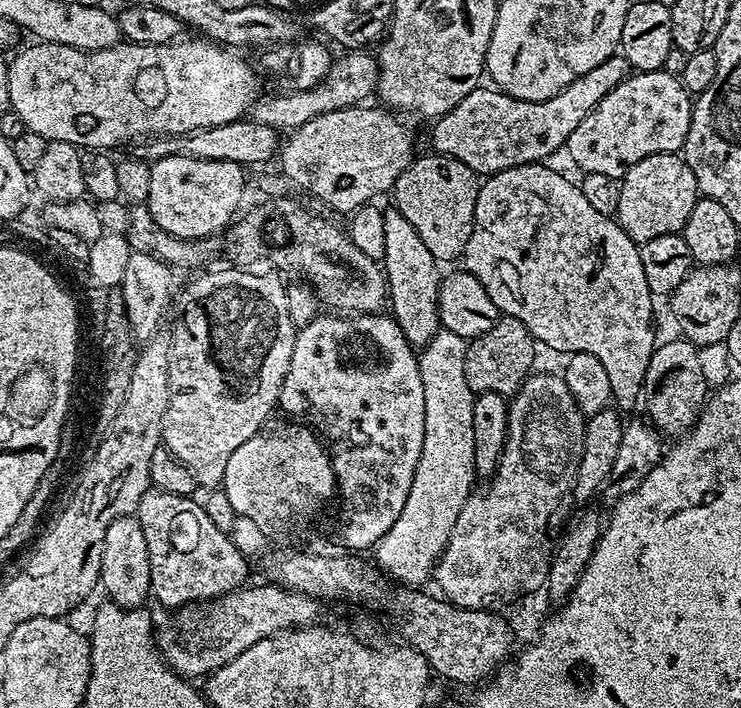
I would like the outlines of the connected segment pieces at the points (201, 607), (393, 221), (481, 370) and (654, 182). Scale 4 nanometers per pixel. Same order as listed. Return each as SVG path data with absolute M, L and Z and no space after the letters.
M277 583L260 584L257 588L245 586L214 600L189 604L175 613L176 620L159 625L155 633L156 647L164 661L178 675L185 678L203 678L218 672L238 654L250 650L267 636L279 636L297 626L307 626L317 619L319 603L313 597L281 588Z
M394 206L385 207L383 213L382 231L386 233L386 254L382 267L384 277L388 280L390 315L398 322L402 334L412 343L412 347L420 350L428 346L436 332L441 331L438 310L441 265L434 254L430 254L430 249L422 242L422 238L418 238L414 226L410 226L410 222L406 222L406 218L402 218L402 214Z
M501 315L486 334L471 337L466 345L465 376L470 390L475 394L493 392L506 397L519 392L525 380L529 379L538 349L537 341L532 339L526 326L518 322L518 318L506 315Z
M674 152L650 154L650 158L634 162L620 185L622 194L614 219L636 245L650 242L650 238L683 233L686 218L690 218L698 199L694 170L690 170L683 155Z

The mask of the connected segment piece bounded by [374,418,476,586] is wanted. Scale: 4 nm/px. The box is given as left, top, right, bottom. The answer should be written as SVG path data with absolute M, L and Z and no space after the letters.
M426 418L422 458L418 462L418 470L414 474L410 494L406 497L402 512L398 514L398 520L394 522L394 526L390 526L388 533L376 543L374 549L377 560L375 563L385 577L391 578L400 586L424 586L427 580L429 583L430 577L435 573L436 564L444 553L446 542L450 538L450 530L454 530L454 522L458 522L458 514L462 506L474 491L472 480L474 481L475 476L474 426L464 428L464 424L432 424L432 420Z

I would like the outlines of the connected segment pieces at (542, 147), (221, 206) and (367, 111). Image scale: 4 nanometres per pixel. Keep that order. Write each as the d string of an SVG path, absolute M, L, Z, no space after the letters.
M617 54L606 58L602 66L594 66L594 70L582 74L582 78L574 78L570 86L545 100L519 100L495 86L481 86L466 94L454 110L433 123L436 125L432 128L431 151L470 166L480 178L514 166L547 161L547 156L567 145L570 134L578 130L582 118L586 118L586 114L590 114L590 110L629 75L626 58Z
M182 155L164 156L151 161L151 165L150 194L146 203L150 214L154 214L154 222L158 222L162 230L183 240L212 238L217 235L216 231L227 229L241 211L245 172L241 165Z
M353 106L351 108L343 108L342 110L334 110L333 112L327 112L321 116L316 116L310 122L306 122L300 128L295 129L291 133L292 136L289 140L285 139L283 141L282 147L278 152L278 161L282 167L283 175L287 176L295 185L297 189L301 188L302 193L308 196L317 196L322 202L329 205L333 213L345 212L345 214L351 214L356 211L357 208L361 208L362 205L369 202L375 201L377 198L375 196L380 196L383 194L391 193L392 187L396 184L396 180L406 169L412 164L414 159L414 153L417 151L416 140L412 137L412 132L399 120L401 117L397 115L395 111L389 110L384 106L375 106L376 108L364 108L368 106Z

